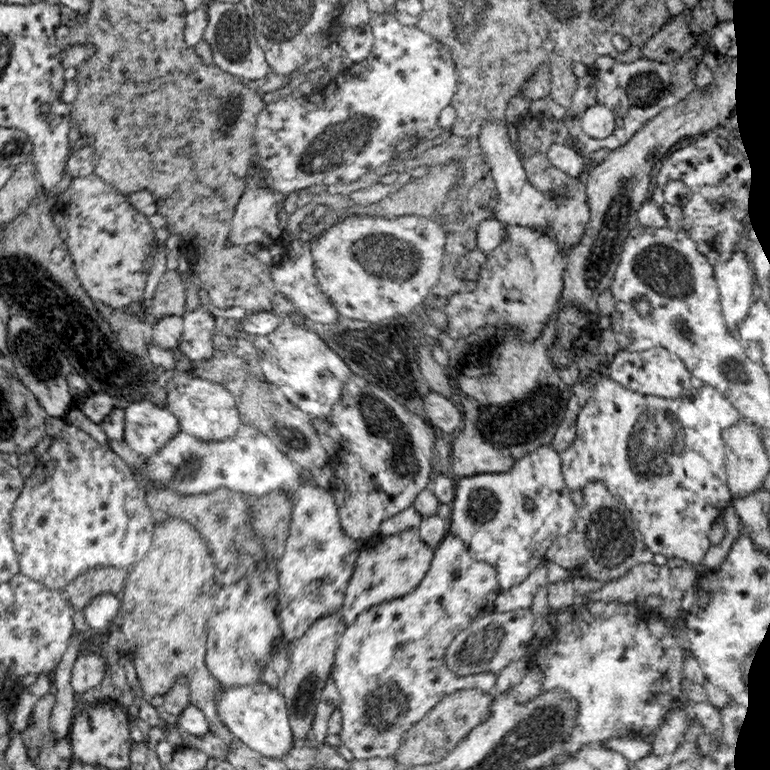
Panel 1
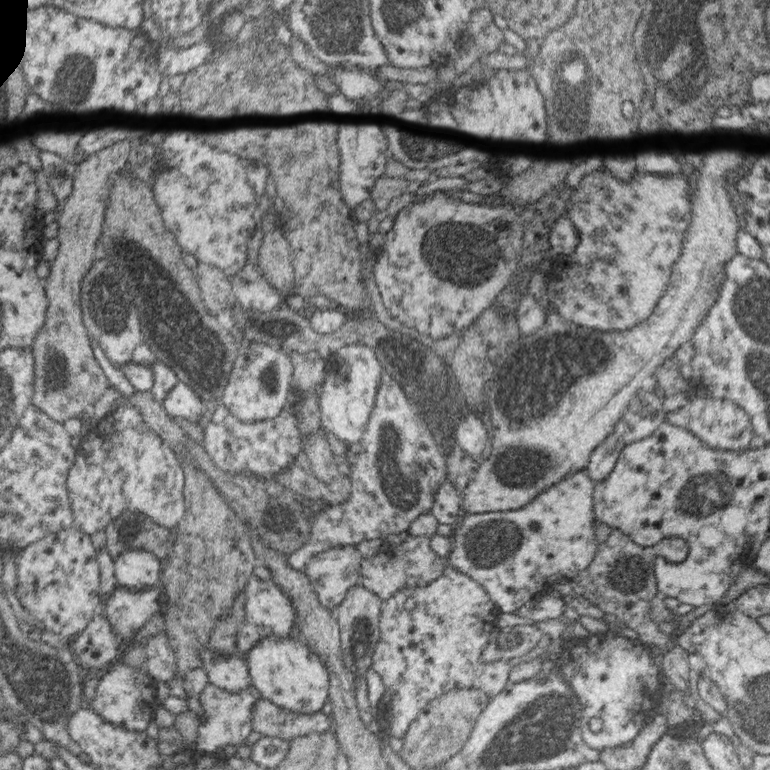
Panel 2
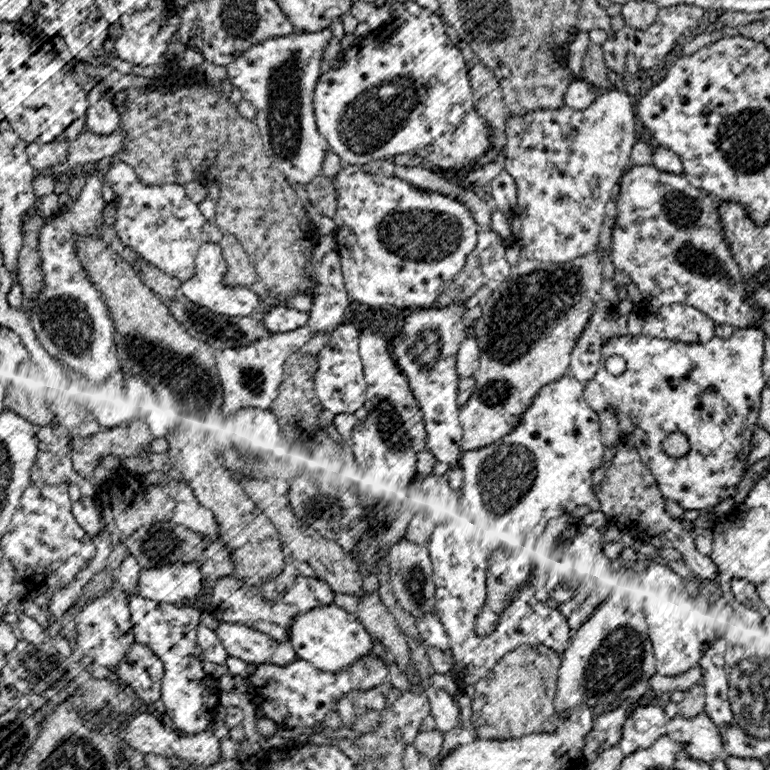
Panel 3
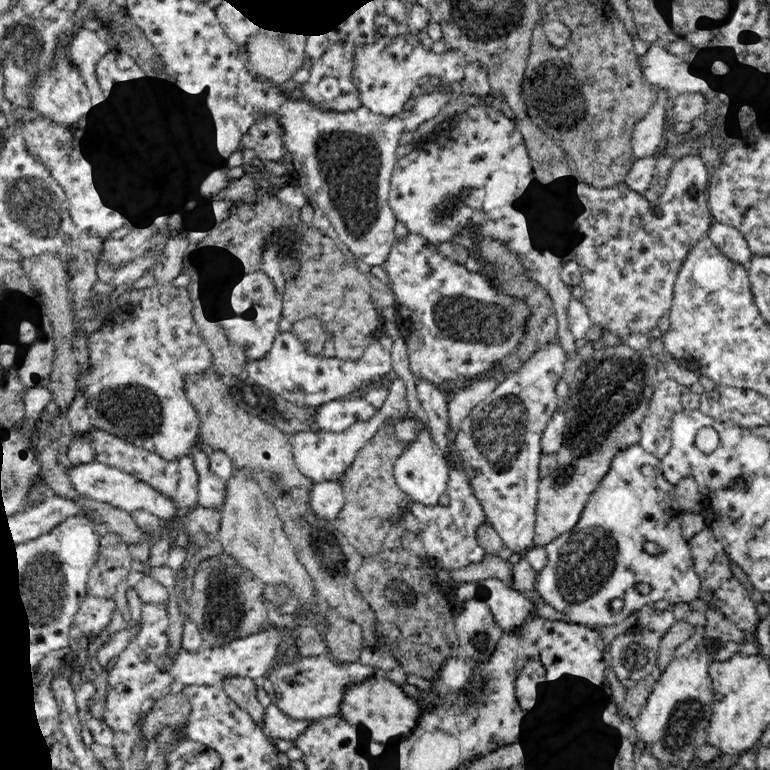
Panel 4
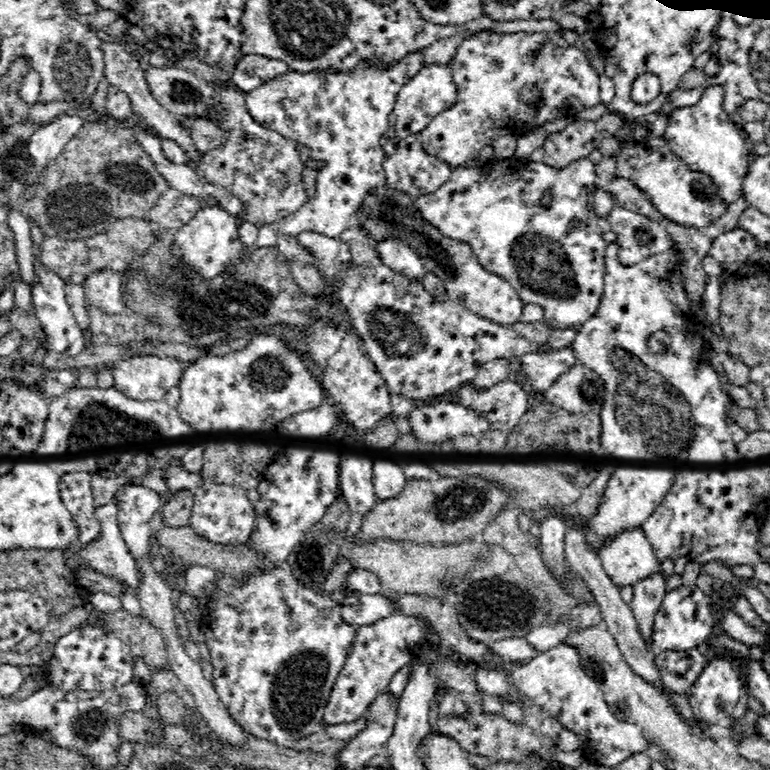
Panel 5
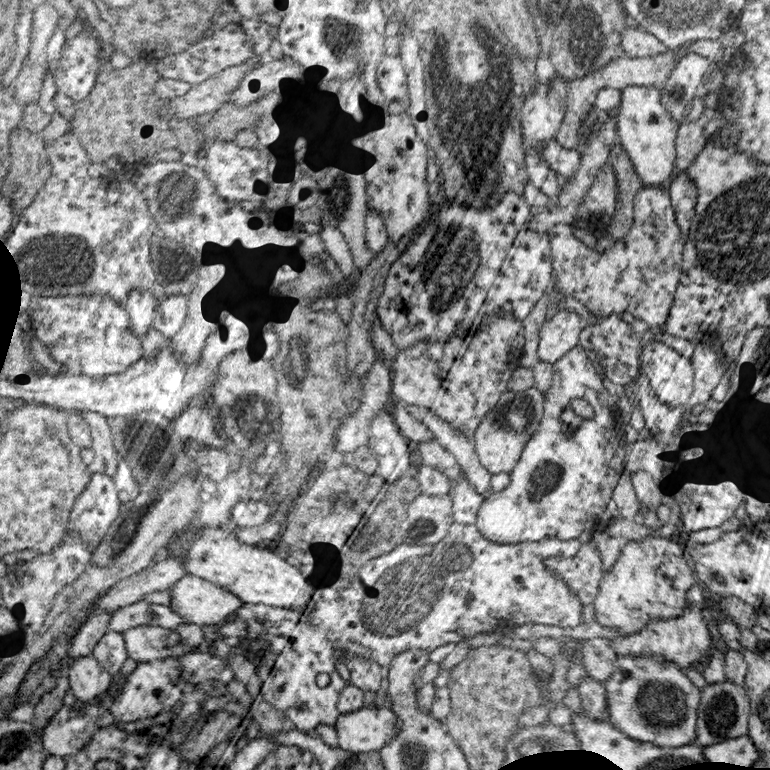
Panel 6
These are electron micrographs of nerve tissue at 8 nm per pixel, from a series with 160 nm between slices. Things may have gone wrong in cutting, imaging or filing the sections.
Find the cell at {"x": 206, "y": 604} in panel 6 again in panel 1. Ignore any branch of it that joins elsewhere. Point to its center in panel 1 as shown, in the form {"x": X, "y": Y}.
{"x": 240, "y": 640}

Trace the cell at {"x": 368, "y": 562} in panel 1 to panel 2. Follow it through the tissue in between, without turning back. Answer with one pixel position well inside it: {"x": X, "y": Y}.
{"x": 414, "y": 564}

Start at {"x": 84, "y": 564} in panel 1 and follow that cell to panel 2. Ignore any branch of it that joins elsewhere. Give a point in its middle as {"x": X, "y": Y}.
{"x": 122, "y": 465}

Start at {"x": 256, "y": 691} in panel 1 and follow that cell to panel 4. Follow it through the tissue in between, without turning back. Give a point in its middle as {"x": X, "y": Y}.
{"x": 377, "y": 708}

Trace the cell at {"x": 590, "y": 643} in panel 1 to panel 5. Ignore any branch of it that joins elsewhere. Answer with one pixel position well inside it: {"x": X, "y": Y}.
{"x": 711, "y": 142}

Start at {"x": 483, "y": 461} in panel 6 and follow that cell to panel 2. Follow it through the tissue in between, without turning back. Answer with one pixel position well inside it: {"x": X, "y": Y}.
{"x": 553, "y": 405}

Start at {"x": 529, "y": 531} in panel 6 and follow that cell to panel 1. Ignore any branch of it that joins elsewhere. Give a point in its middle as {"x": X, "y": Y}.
{"x": 516, "y": 519}

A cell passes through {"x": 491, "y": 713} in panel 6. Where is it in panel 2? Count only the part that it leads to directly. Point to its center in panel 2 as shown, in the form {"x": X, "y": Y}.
{"x": 442, "y": 729}

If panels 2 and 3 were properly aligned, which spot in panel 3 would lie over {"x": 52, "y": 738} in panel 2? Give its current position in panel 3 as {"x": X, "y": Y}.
{"x": 134, "y": 756}

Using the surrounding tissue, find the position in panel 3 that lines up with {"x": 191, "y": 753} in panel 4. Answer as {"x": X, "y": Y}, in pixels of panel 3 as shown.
{"x": 125, "y": 664}

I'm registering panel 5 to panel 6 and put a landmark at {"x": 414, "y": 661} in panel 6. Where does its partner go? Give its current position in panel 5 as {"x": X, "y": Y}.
{"x": 729, "y": 402}

